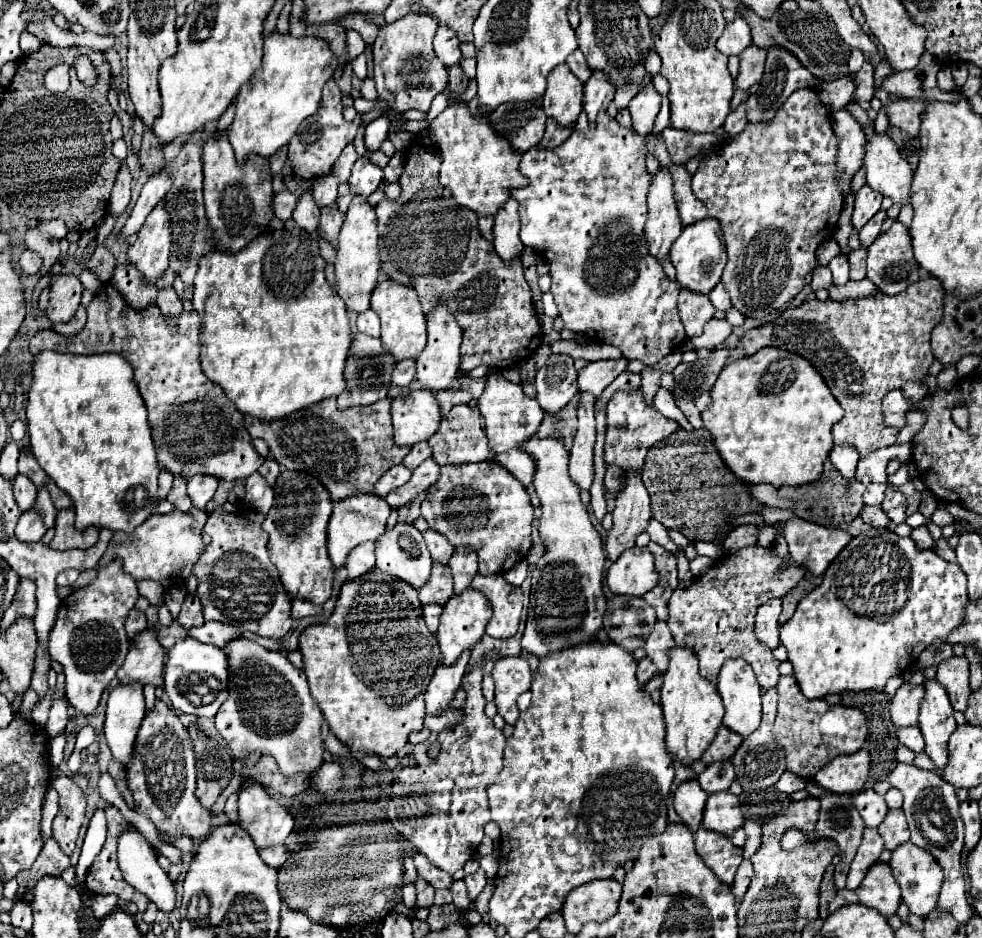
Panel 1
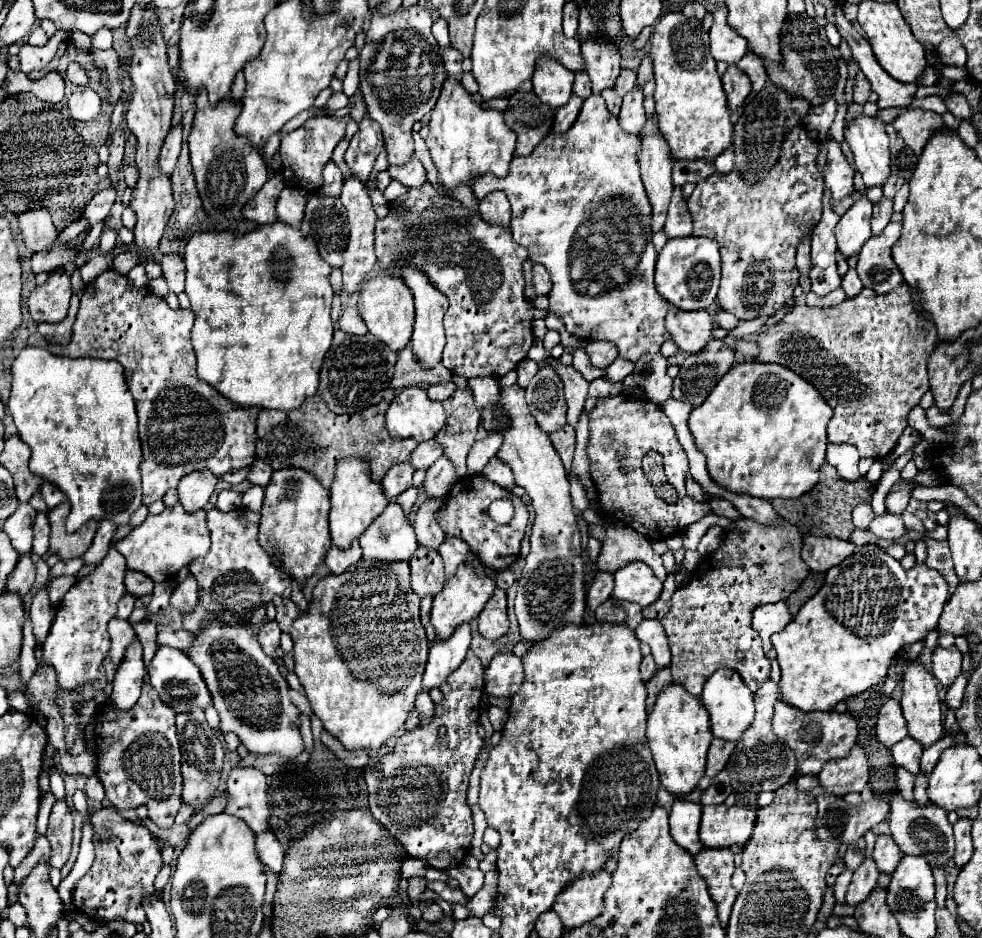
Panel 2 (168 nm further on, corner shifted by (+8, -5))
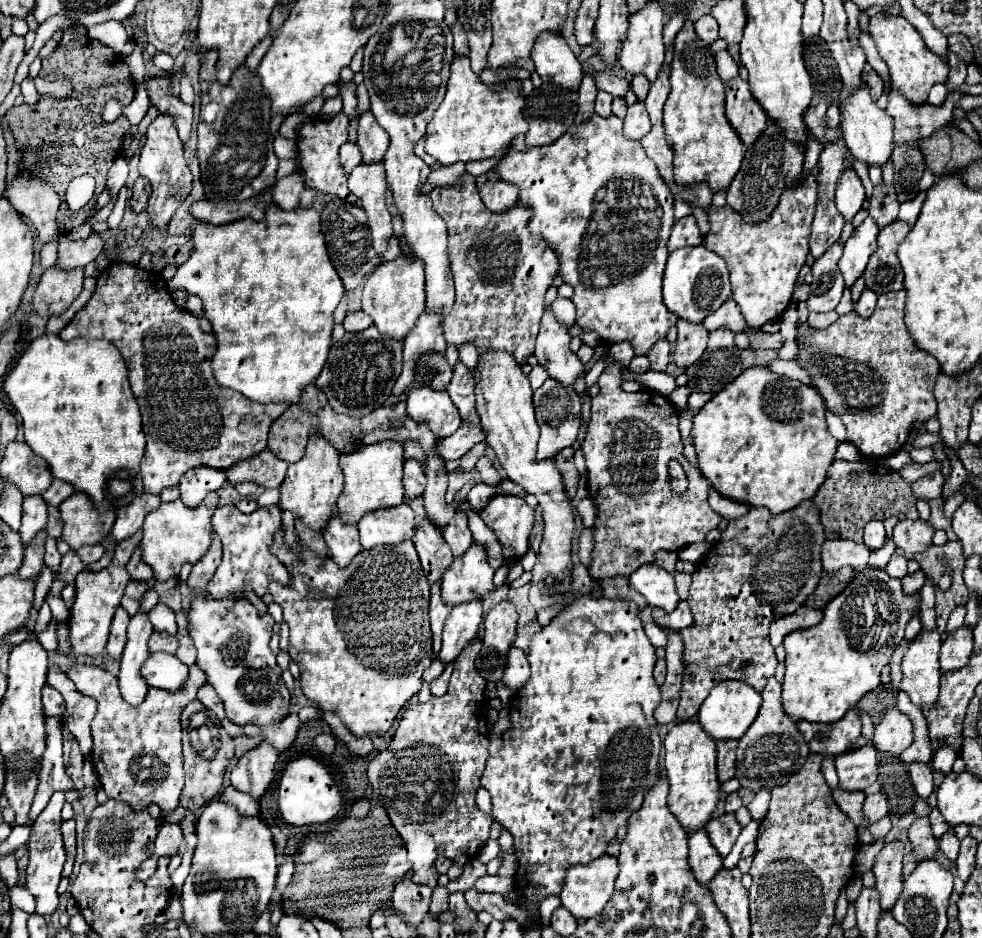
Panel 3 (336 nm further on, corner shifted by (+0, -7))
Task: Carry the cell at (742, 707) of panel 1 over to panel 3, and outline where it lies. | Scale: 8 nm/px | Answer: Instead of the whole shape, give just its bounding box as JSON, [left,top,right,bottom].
[698,679,762,739]

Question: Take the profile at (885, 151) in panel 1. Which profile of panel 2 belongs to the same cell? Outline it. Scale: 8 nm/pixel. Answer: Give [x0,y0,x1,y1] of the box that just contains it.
[844,115,890,185]

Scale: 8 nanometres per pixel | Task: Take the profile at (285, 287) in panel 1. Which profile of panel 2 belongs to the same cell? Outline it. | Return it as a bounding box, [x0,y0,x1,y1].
[184,221,334,411]

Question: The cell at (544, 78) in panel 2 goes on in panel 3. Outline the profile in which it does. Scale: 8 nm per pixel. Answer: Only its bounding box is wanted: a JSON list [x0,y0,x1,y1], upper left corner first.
[532,33,584,91]

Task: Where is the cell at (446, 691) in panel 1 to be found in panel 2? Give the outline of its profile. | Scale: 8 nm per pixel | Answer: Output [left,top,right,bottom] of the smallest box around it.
[422,623,470,691]

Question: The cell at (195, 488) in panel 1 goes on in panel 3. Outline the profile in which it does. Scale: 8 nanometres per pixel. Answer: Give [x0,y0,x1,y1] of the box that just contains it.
[180,467,226,507]

